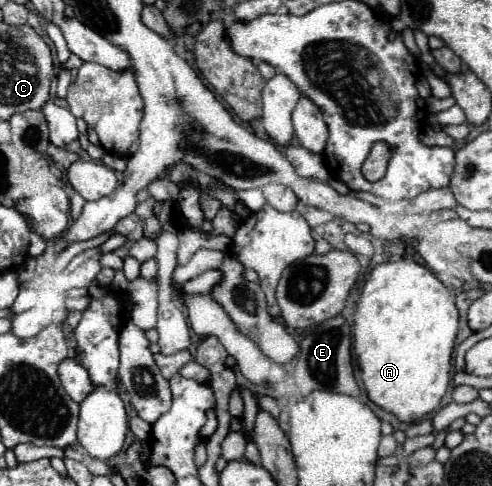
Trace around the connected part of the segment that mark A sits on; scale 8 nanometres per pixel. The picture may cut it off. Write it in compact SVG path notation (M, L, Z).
M402 257L398 261L380 263L370 271L358 290L355 287L351 290L342 313L353 313L352 364L354 369L360 369L359 377L368 391L370 401L408 423L420 421L432 413L440 405L440 399L450 383L450 359L458 333L458 309L442 281L428 267L414 259Z

